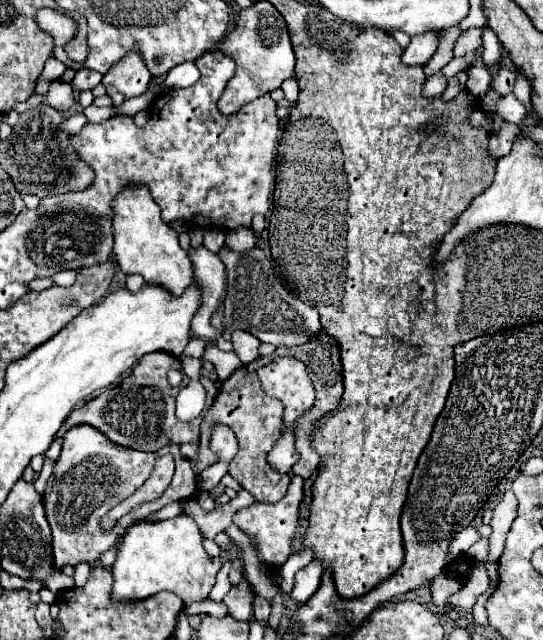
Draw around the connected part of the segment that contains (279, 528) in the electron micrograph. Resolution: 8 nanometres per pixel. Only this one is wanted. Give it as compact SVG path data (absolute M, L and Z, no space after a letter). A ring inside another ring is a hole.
M294 474L292 482L290 482L290 488L286 492L286 496L280 500L280 504L252 504L240 512L234 514L234 524L250 534L250 536L256 536L258 542L260 542L260 558L272 566L282 566L286 562L286 558L290 556L290 544L292 544L292 538L296 534L296 526L298 526L298 508L300 508L300 500L302 500L302 484L304 480Z

